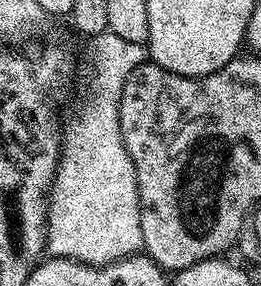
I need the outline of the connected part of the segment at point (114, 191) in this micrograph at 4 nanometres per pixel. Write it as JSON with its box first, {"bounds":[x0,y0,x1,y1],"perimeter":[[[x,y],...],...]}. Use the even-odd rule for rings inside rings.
{"bounds":[46,32,149,266],"perimeter":[[[110,32],[98,34],[90,39],[91,76],[87,82],[87,92],[80,100],[75,115],[66,119],[63,131],[63,153],[59,155],[59,166],[55,169],[55,181],[47,203],[47,244],[46,253],[53,258],[72,258],[90,266],[113,264],[122,258],[143,250],[141,236],[141,212],[139,211],[139,189],[133,160],[121,140],[119,127],[119,101],[121,88],[129,80],[129,72],[148,61],[149,51],[142,42],[121,40],[121,36]]]}

